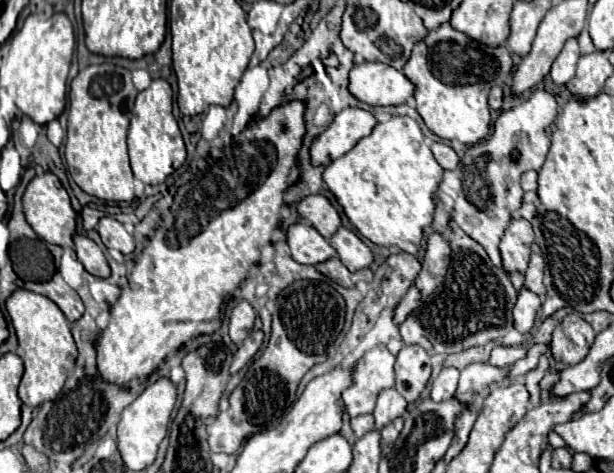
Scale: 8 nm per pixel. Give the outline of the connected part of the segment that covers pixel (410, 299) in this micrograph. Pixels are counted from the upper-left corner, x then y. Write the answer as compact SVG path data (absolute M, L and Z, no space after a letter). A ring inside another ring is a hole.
M412 286L406 292L406 296L400 300L400 304L396 306L396 310L394 310L394 324L400 326L408 318L408 314L416 310L418 304L420 304L420 292L416 290L416 286Z

